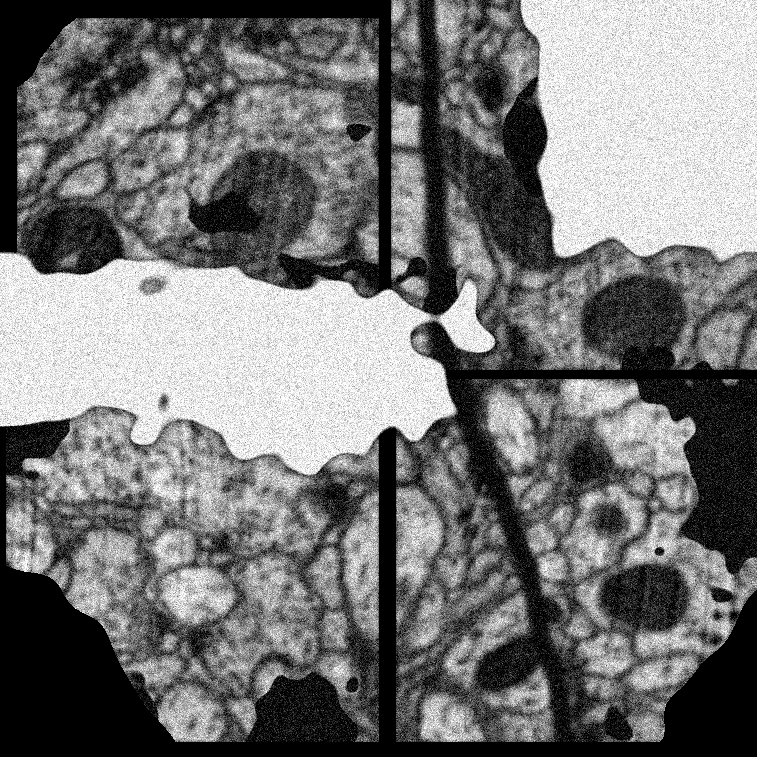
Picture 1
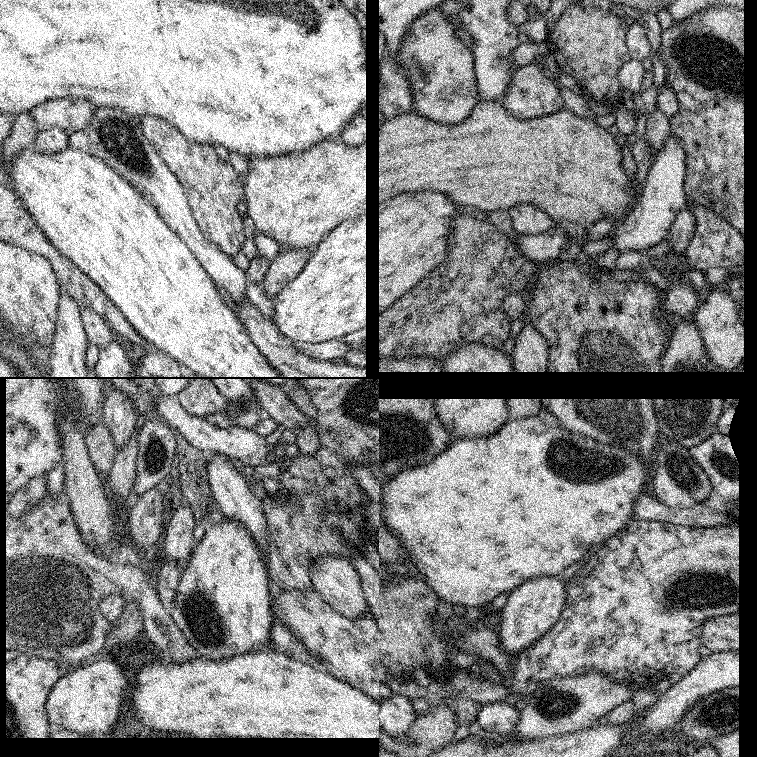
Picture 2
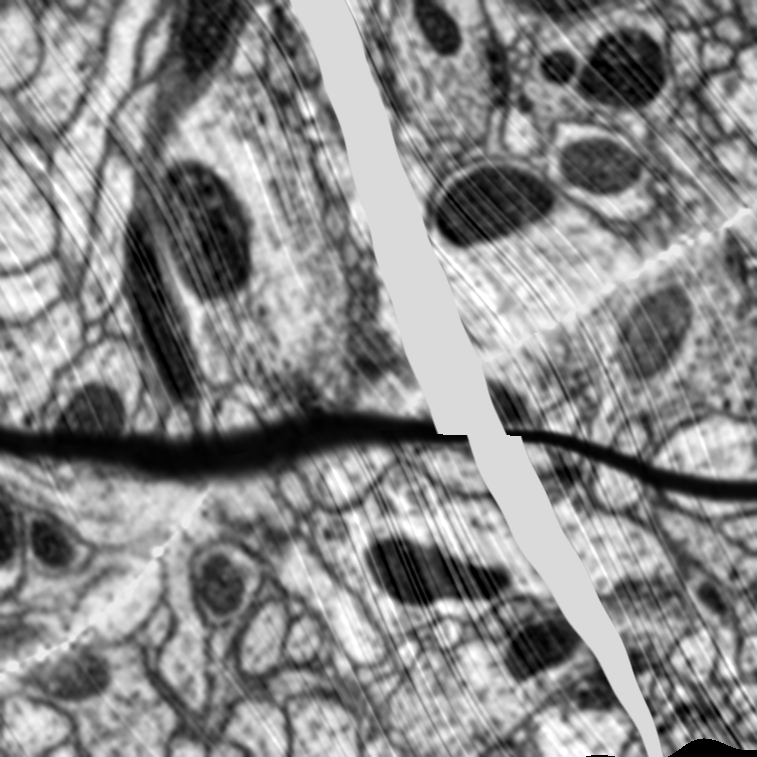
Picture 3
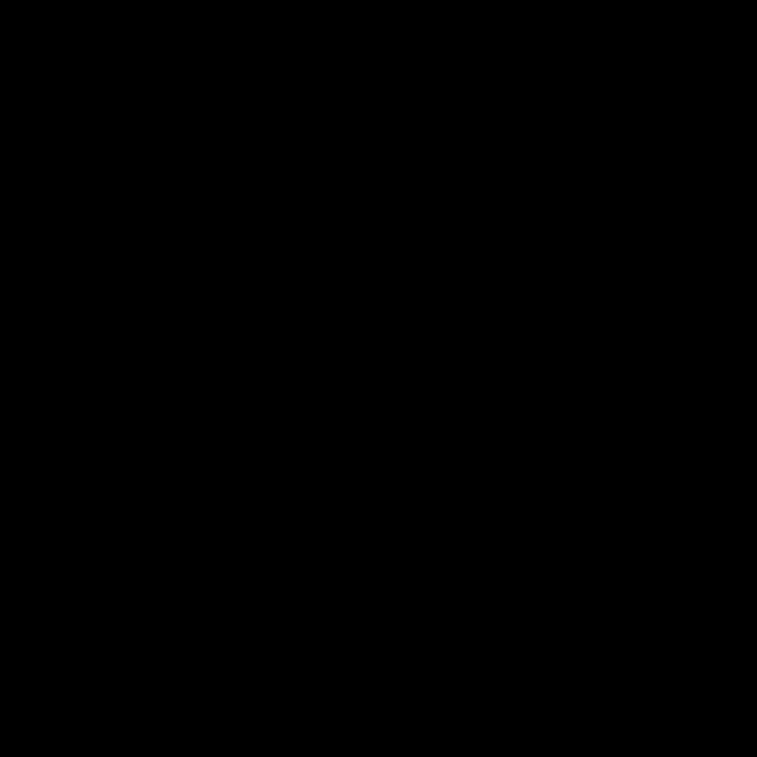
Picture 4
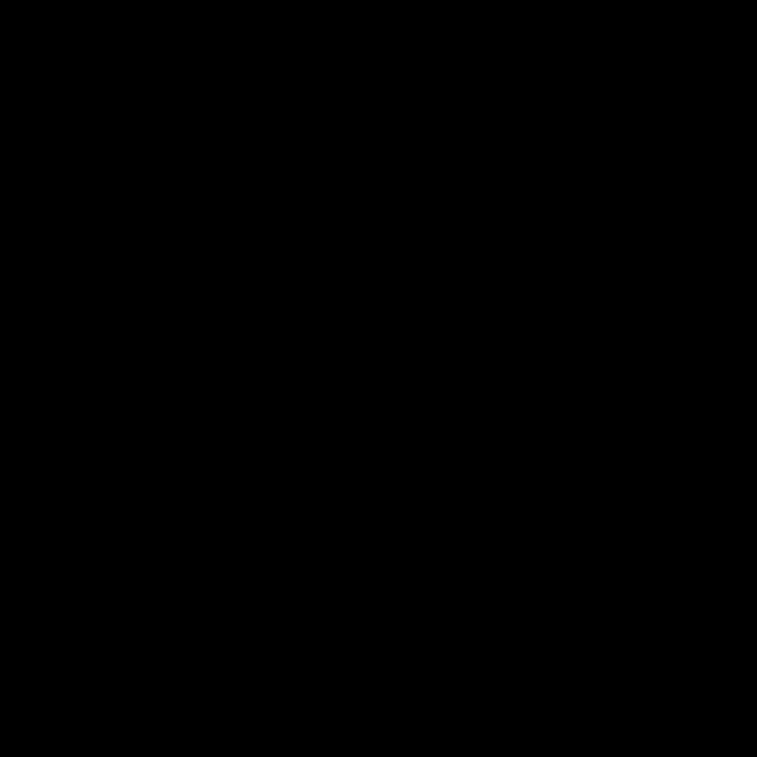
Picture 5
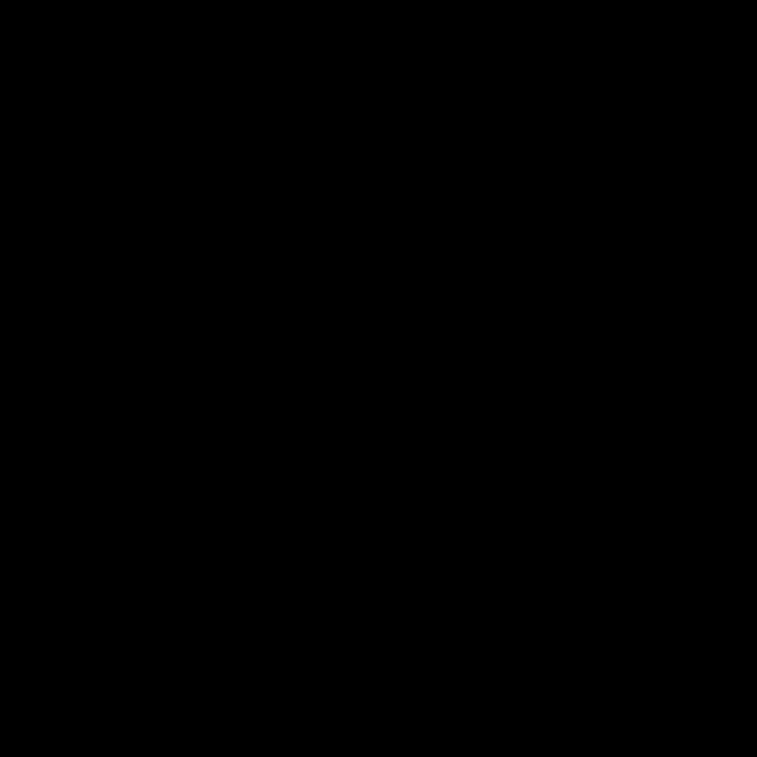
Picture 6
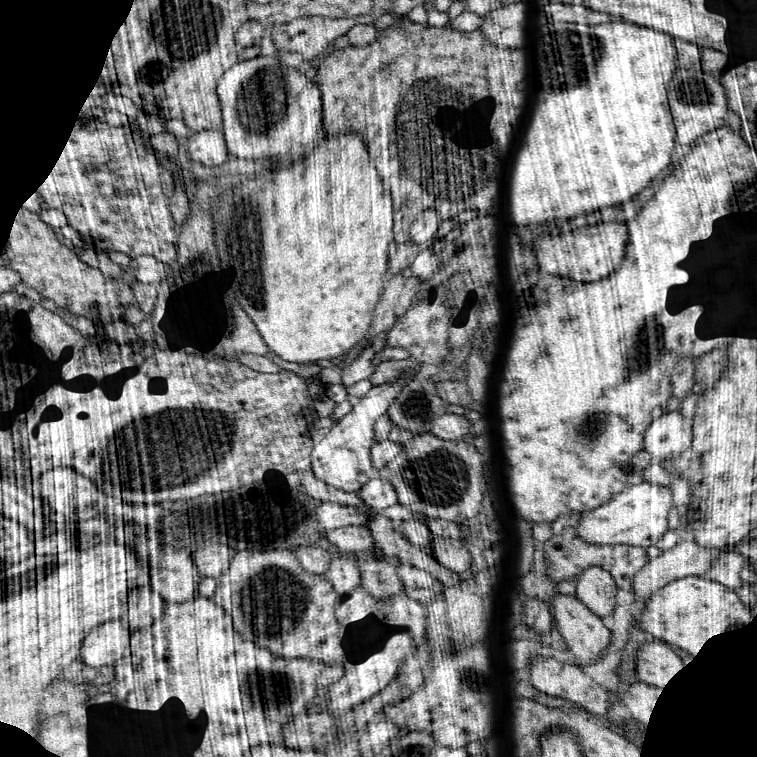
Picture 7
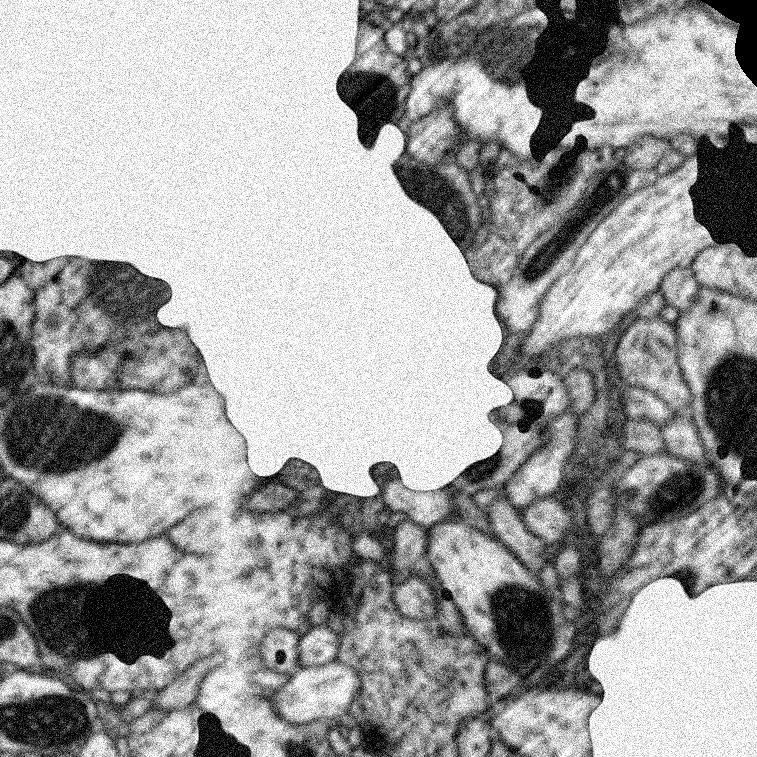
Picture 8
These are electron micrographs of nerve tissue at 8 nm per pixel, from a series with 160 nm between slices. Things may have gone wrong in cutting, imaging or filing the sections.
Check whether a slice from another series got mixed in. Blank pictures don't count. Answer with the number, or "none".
none

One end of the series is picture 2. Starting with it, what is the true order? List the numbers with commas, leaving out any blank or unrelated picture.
2, 8, 1, 7, 3

